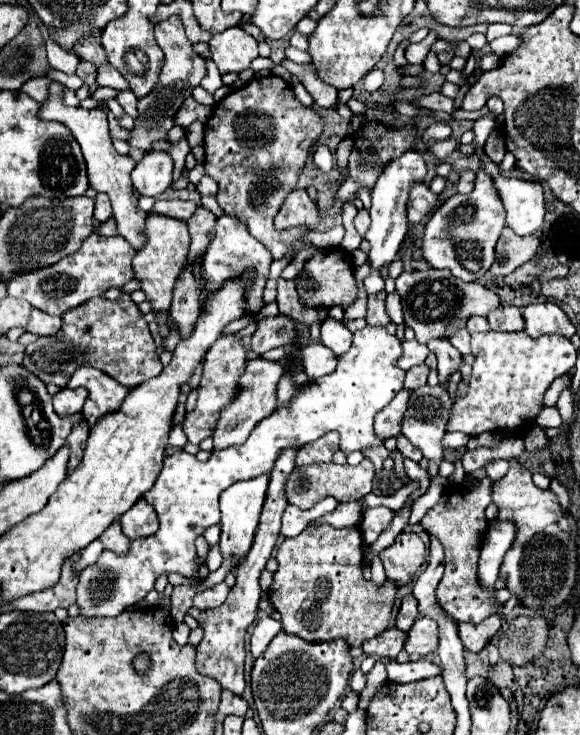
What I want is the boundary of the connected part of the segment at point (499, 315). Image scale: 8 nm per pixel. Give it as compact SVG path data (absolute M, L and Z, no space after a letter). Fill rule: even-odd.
M503 306L497 312L491 312L487 320L491 324L491 330L495 332L517 332L525 326L521 310L515 306Z

